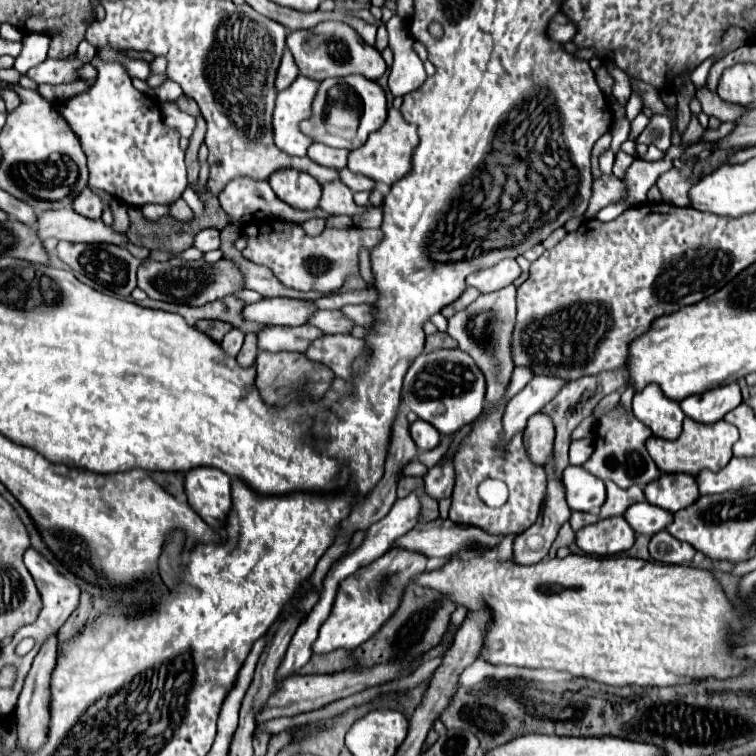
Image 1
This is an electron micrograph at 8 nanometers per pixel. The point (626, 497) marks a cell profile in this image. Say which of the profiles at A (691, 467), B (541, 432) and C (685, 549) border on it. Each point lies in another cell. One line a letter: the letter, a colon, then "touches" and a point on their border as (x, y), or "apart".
A: apart
B: apart
C: apart

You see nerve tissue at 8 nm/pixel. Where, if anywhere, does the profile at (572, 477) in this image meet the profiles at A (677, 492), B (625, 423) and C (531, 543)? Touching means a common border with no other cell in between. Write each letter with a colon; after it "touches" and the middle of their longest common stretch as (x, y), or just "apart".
A: apart
B: touches (592, 473)
C: touches (565, 492)

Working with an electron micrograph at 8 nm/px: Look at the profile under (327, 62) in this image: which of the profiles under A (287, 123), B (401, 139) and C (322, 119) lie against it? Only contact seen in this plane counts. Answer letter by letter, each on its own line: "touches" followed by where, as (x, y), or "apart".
A: touches (310, 78)
B: apart
C: touches (350, 74)

